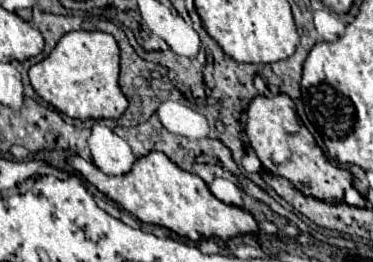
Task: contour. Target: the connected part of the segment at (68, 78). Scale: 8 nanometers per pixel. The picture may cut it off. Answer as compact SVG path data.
M70 31L52 53L30 67L34 91L52 107L72 119L118 119L128 109L128 99L118 85L120 47L116 39L102 31Z

